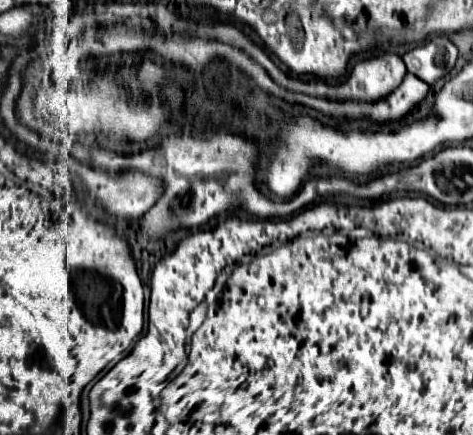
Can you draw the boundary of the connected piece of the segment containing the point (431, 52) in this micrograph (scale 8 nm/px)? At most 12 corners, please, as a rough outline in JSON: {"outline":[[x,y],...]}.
{"outline":[[435,36],[403,56],[427,84],[445,78],[457,62],[447,36]]}

